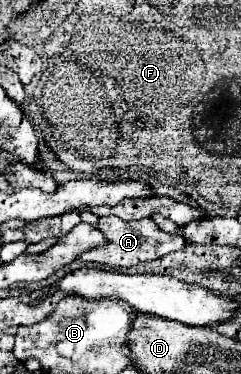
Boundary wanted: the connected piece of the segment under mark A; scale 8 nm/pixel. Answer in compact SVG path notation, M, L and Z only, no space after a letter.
M108 216L108 218L100 218L98 220L98 230L106 236L108 244L82 253L79 256L81 260L98 262L98 264L104 264L104 266L124 266L124 268L130 268L130 266L136 266L140 262L162 258L164 254L170 254L170 252L180 250L184 246L184 238L180 234L166 234L166 232L162 232L152 218L142 218L142 220L126 222L126 220L120 220L116 216Z

